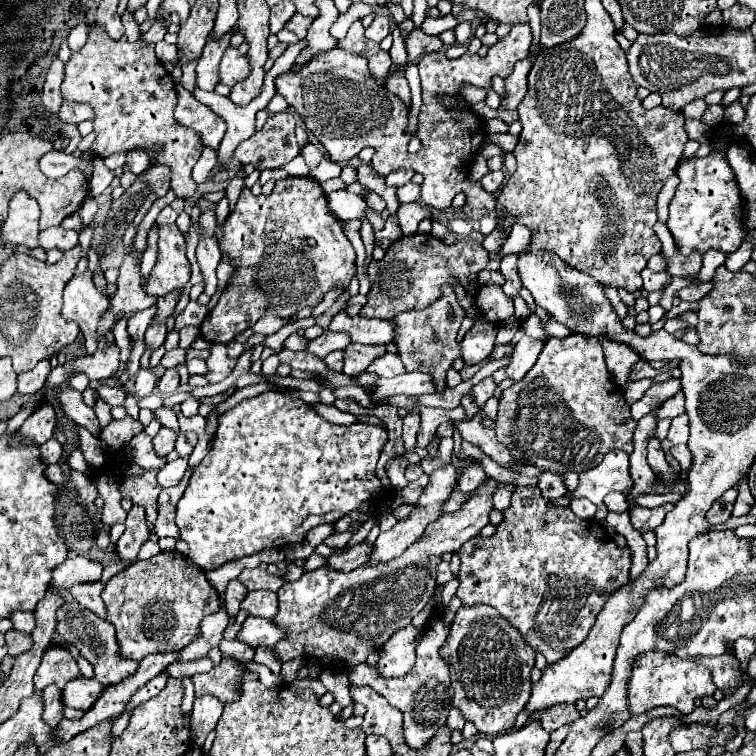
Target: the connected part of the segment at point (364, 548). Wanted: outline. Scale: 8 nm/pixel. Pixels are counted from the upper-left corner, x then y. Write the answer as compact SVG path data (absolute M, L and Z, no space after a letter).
M360 542L356 546L352 546L350 550L342 552L342 554L334 554L328 558L328 566L330 568L344 568L344 570L352 570L352 568L360 568L362 564L366 564L370 560L372 554L372 544L368 542Z

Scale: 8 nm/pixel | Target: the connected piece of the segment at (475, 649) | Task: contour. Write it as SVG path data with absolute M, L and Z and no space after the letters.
M462 606L452 622L442 656L450 664L454 708L458 708L460 714L484 736L514 730L516 716L524 710L530 698L530 670L534 668L536 658L536 652L522 634L490 606Z

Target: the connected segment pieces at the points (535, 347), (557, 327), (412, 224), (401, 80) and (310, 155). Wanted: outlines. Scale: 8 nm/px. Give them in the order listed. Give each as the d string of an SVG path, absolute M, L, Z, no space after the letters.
M522 336L518 342L516 342L516 350L512 354L512 360L510 360L510 366L506 368L508 372L508 378L512 380L520 380L526 376L526 372L536 364L538 360L538 354L542 352L544 348L544 338L530 338L530 336Z
M550 320L548 324L542 324L542 328L544 328L544 332L552 338L552 336L568 336L570 334L570 330L566 328L566 326L562 326L560 322L556 322L556 320Z
M412 202L412 204L402 204L398 210L398 218L400 218L400 226L402 226L402 234L404 236L412 236L418 232L418 224L424 218L432 218L430 216L430 208L422 206L420 202Z
M394 70L394 72L388 76L388 80L386 80L384 86L386 86L390 92L394 92L396 96L404 98L406 104L410 104L410 88L408 88L408 82L406 82L402 70Z
M308 144L306 148L302 148L302 158L304 158L304 162L306 162L310 168L316 168L316 166L320 164L320 160L324 158L324 154L322 154L322 150L316 148L314 144Z

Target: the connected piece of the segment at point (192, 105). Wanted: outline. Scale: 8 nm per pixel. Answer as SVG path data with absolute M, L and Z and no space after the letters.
M180 84L178 88L178 104L176 104L176 118L182 126L192 128L204 146L216 150L224 138L226 122L216 116L208 106L200 104L188 90L184 90Z

